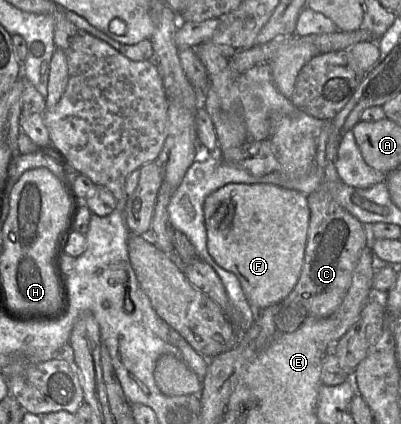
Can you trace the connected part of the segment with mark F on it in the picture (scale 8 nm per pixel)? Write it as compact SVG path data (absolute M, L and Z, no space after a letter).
M230 183L210 194L203 210L209 254L237 276L255 312L282 302L296 286L303 265L310 220L307 195L272 183Z

